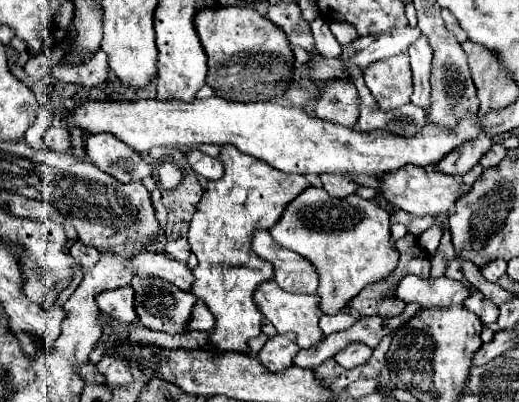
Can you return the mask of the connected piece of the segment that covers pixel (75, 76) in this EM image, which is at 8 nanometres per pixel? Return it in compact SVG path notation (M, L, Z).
M99 49L91 59L87 59L83 65L65 65L63 61L57 61L51 75L59 81L81 85L81 87L97 87L107 81L109 73L109 59Z

